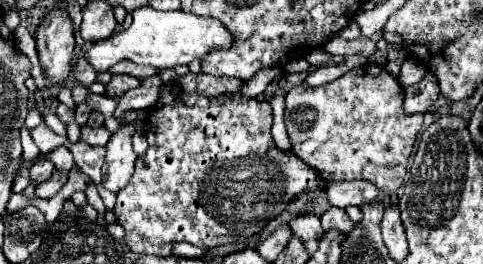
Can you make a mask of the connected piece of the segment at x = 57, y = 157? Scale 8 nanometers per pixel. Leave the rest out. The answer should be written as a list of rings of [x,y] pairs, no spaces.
[[[64,146],[60,148],[54,148],[50,154],[40,154],[40,158],[46,158],[46,160],[52,160],[52,164],[56,166],[56,170],[64,170],[64,172],[70,172],[72,166],[74,166],[74,158],[72,158],[72,152]]]

